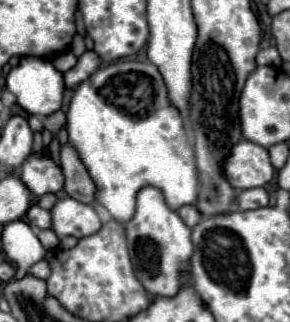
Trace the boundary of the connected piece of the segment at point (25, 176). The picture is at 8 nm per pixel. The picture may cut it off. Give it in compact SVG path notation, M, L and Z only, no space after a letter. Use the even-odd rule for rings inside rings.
M46 155L30 157L24 163L20 177L38 197L44 193L56 193L64 187L64 175L60 175L60 167Z

